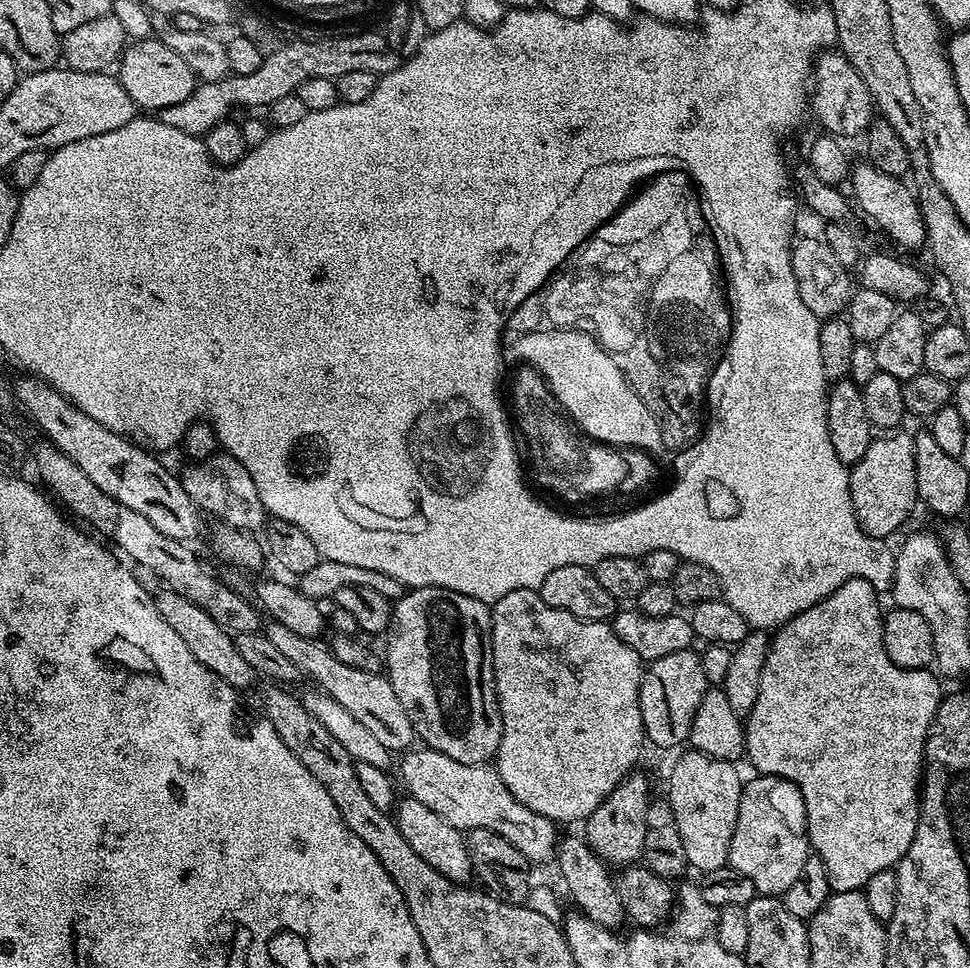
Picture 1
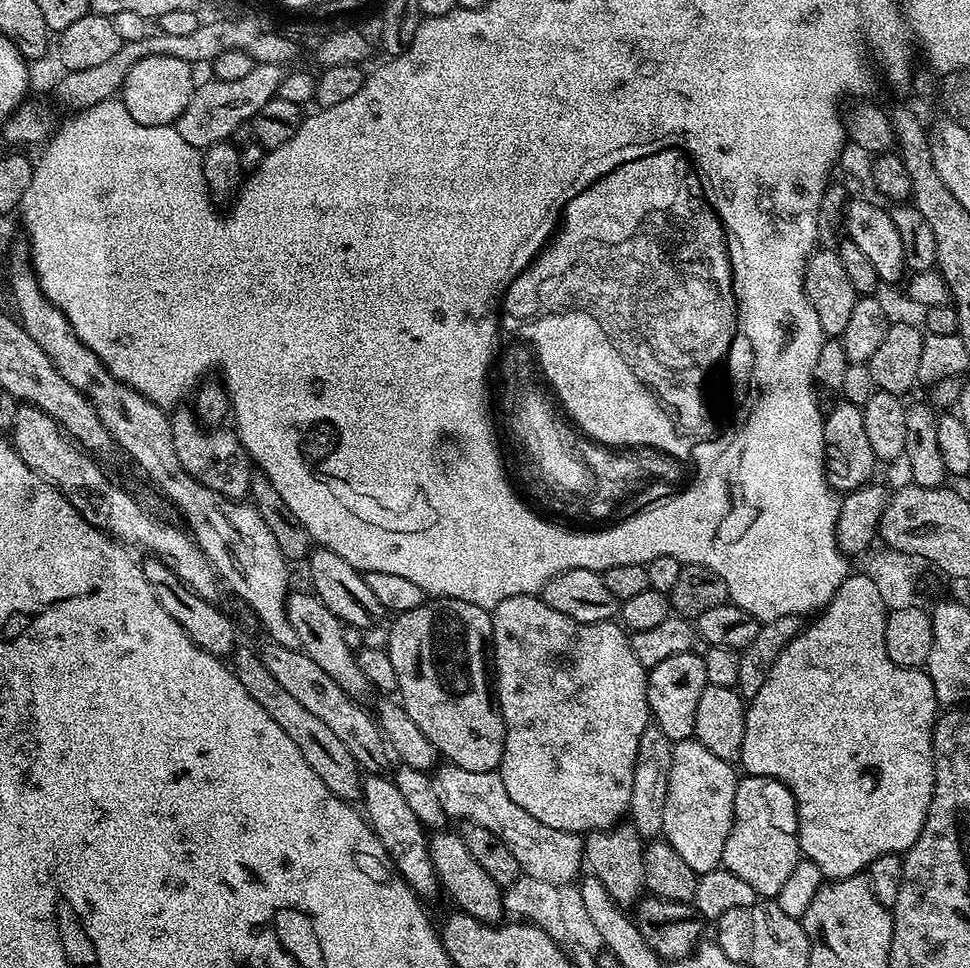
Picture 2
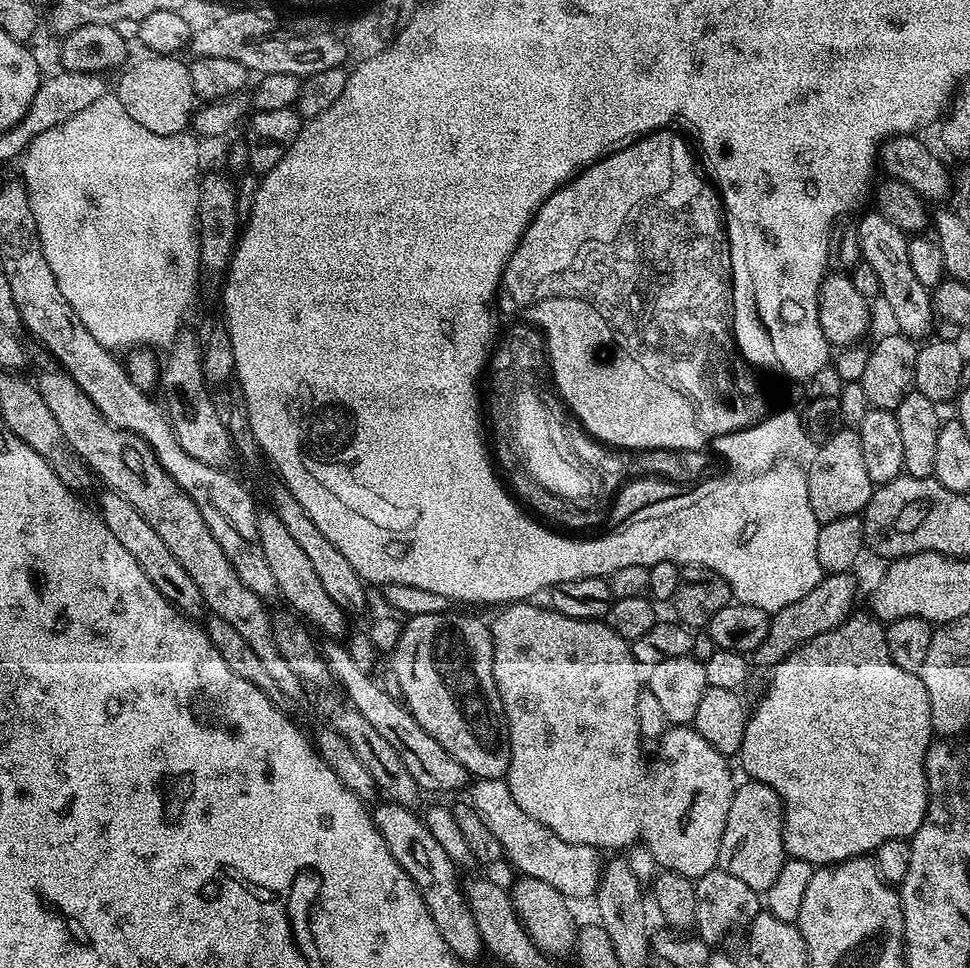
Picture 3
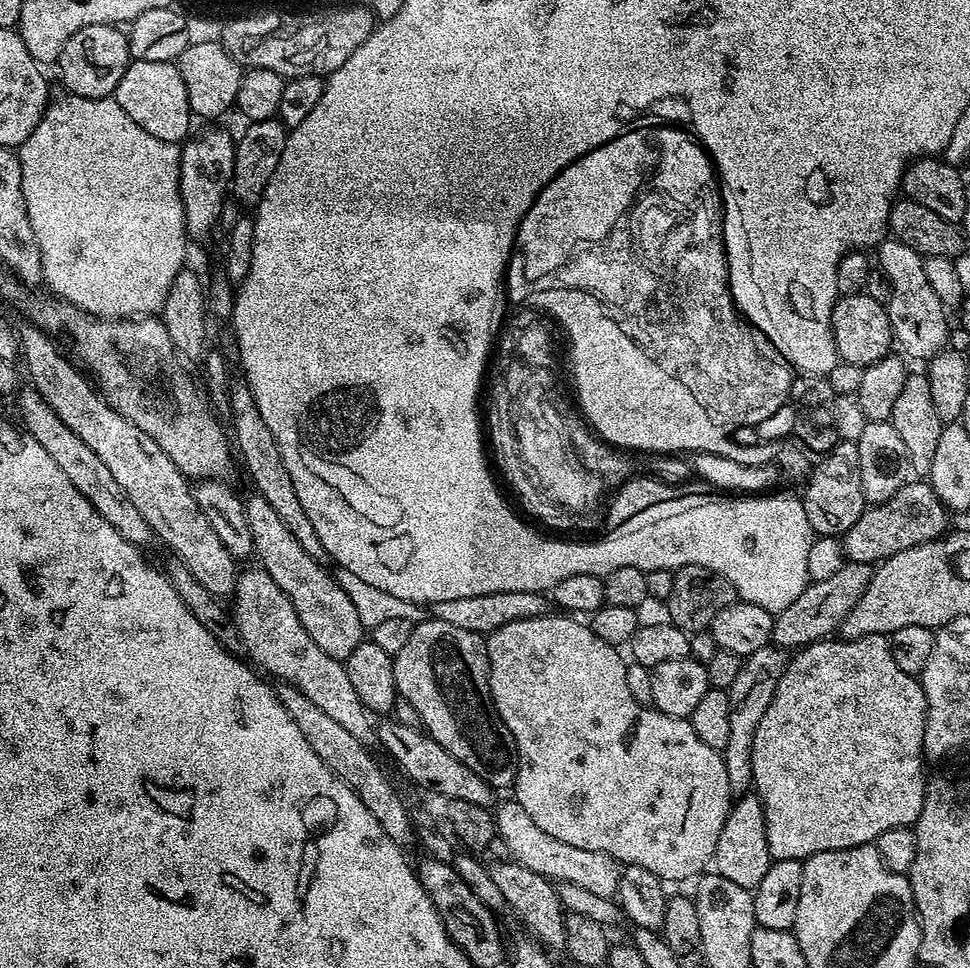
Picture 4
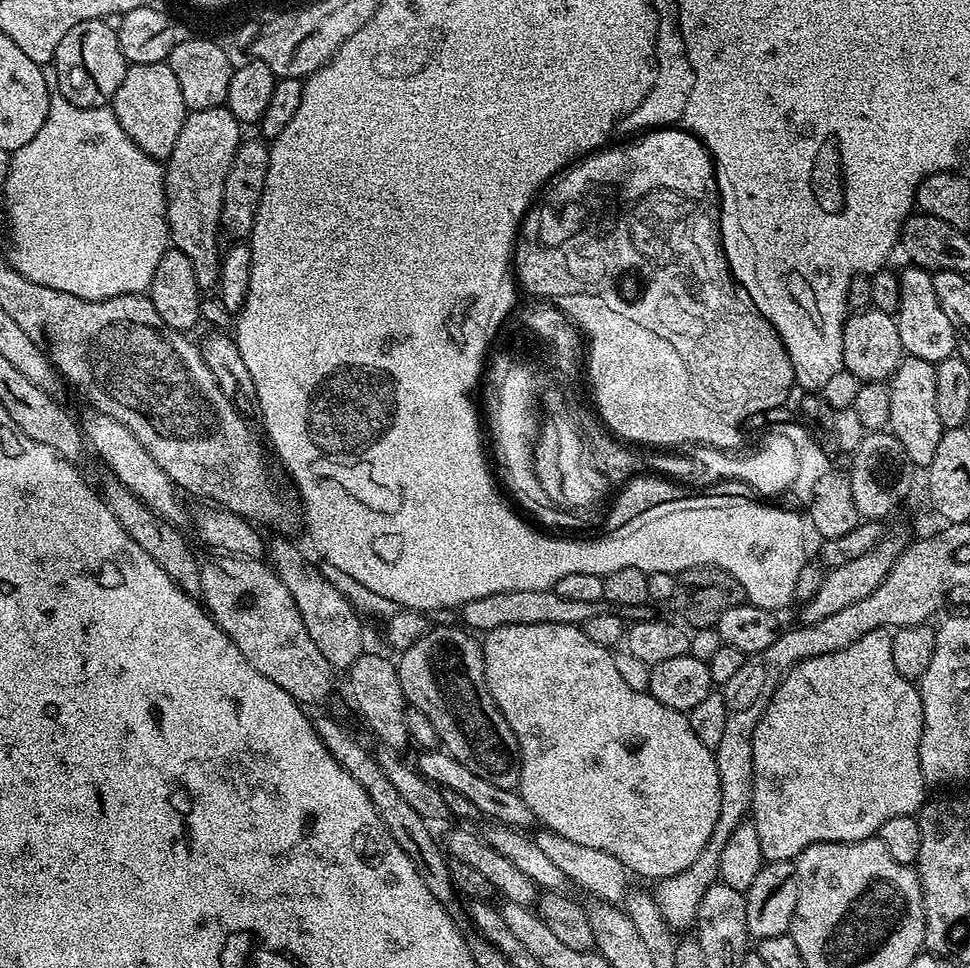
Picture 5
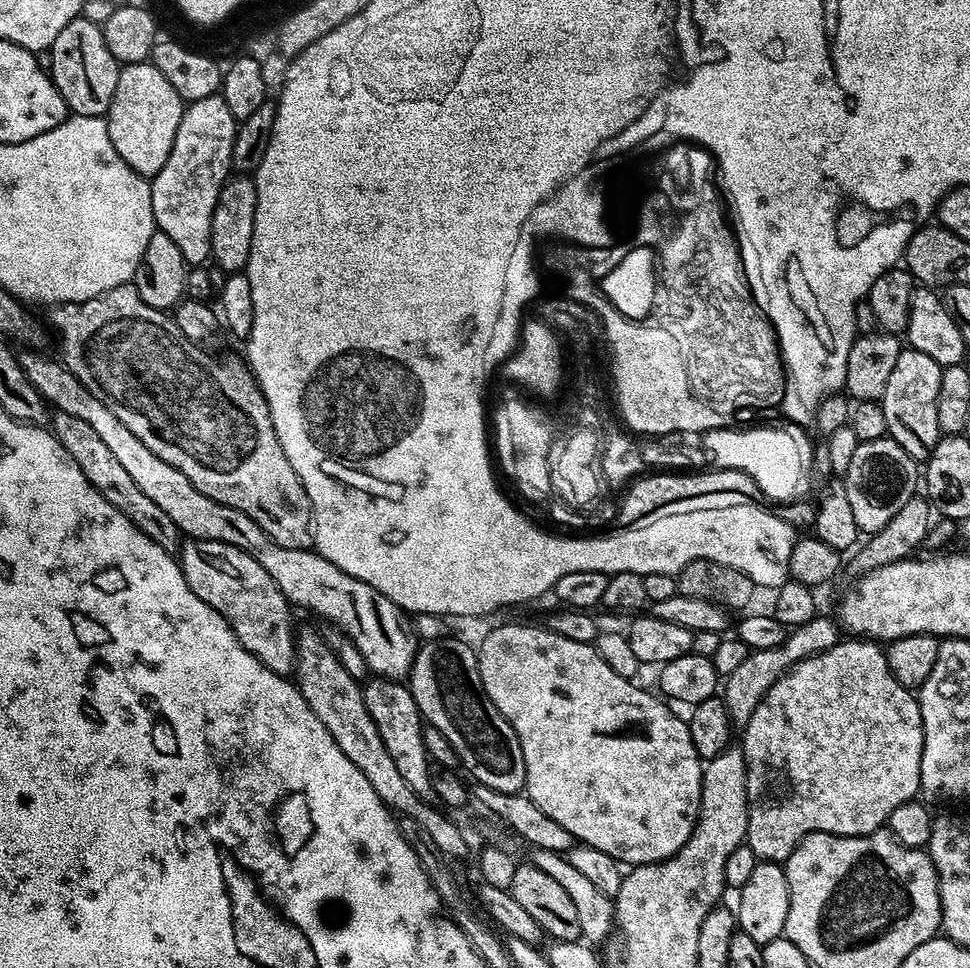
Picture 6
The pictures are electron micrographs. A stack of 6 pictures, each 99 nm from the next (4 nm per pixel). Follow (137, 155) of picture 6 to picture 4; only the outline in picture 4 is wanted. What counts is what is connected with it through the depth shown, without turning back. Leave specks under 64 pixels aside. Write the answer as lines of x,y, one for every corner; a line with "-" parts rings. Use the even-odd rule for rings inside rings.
132,60
118,82
114,99
146,134
154,134
154,138
167,144
180,144
188,139
188,127
194,123
194,117
186,98
186,82
182,82
182,74
175,63

